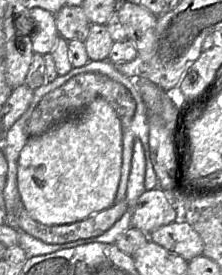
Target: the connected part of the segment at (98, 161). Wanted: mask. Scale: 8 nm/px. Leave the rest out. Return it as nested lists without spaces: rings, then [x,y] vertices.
[[[97,97],[76,117],[63,121],[47,132],[29,137],[17,163],[17,188],[21,202],[36,221],[52,226],[88,218],[114,204],[122,165],[122,125],[110,104]]]

